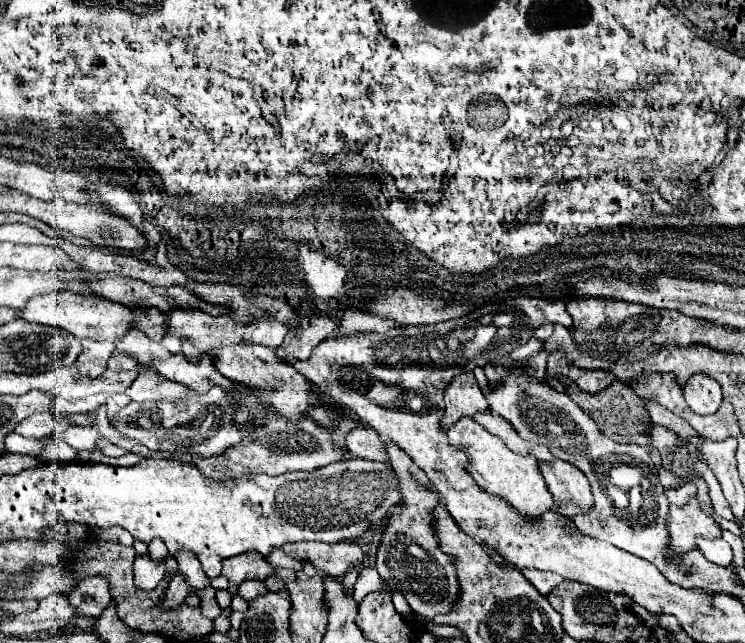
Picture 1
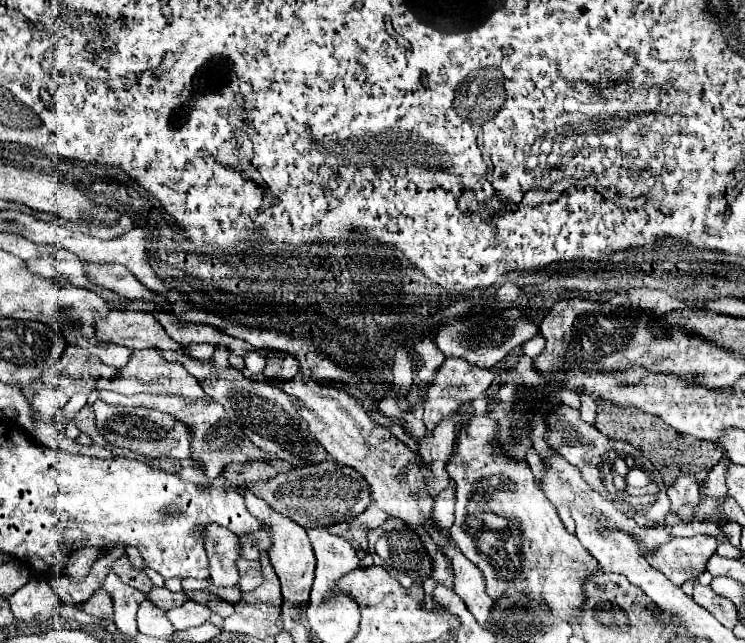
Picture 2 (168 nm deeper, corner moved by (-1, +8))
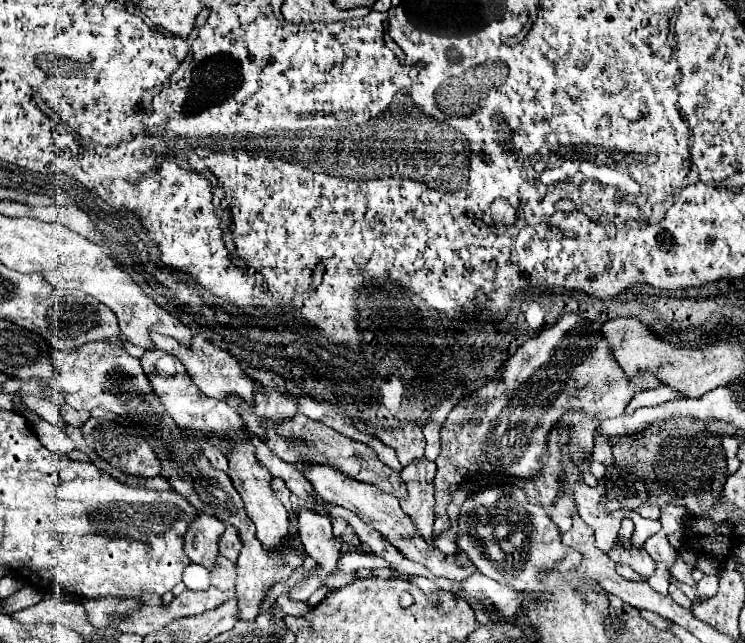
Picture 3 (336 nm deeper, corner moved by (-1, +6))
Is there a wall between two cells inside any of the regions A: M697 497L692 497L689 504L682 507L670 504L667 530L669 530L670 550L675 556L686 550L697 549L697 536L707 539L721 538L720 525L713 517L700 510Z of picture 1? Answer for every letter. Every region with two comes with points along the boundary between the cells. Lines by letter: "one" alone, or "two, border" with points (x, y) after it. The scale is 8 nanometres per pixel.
A: one

